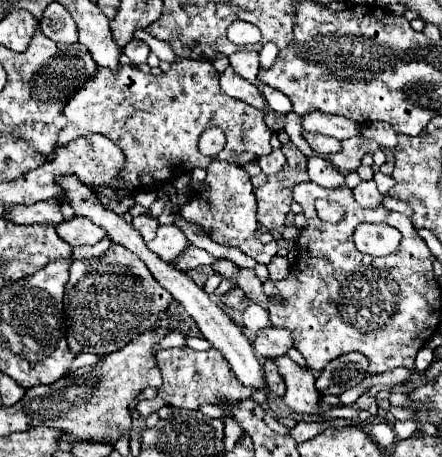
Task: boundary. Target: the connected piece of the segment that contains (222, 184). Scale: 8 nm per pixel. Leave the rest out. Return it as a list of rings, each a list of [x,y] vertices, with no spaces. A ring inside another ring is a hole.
[[[213,159],[213,163],[209,165],[209,177],[207,177],[207,187],[193,193],[191,201],[187,201],[181,207],[181,213],[187,221],[193,221],[197,225],[201,225],[205,229],[205,233],[221,243],[221,245],[231,245],[231,247],[239,247],[243,253],[251,255],[253,259],[257,259],[257,263],[269,263],[271,257],[281,249],[291,250],[296,248],[295,240],[278,239],[263,245],[261,241],[255,239],[253,231],[257,229],[257,219],[255,219],[255,193],[253,193],[253,185],[251,185],[251,177],[249,173],[235,165],[235,163],[227,163],[227,161],[217,161]]]

